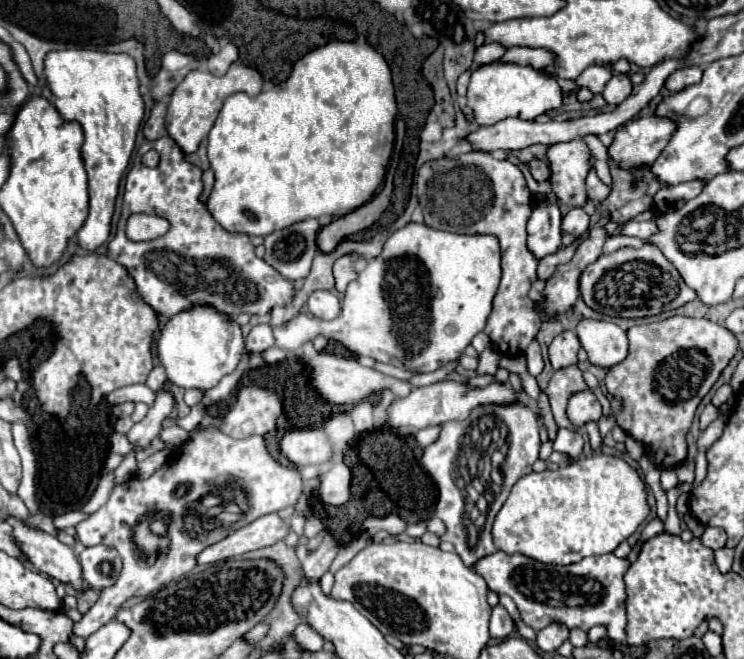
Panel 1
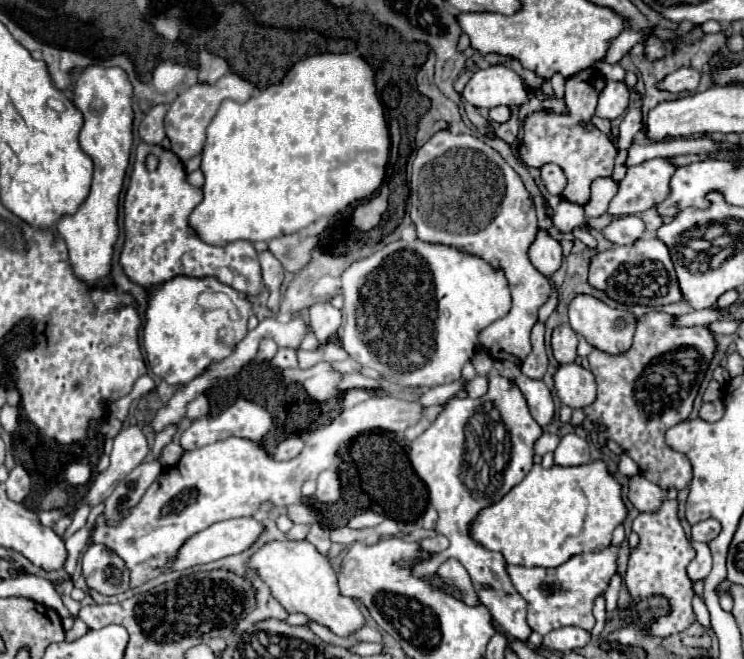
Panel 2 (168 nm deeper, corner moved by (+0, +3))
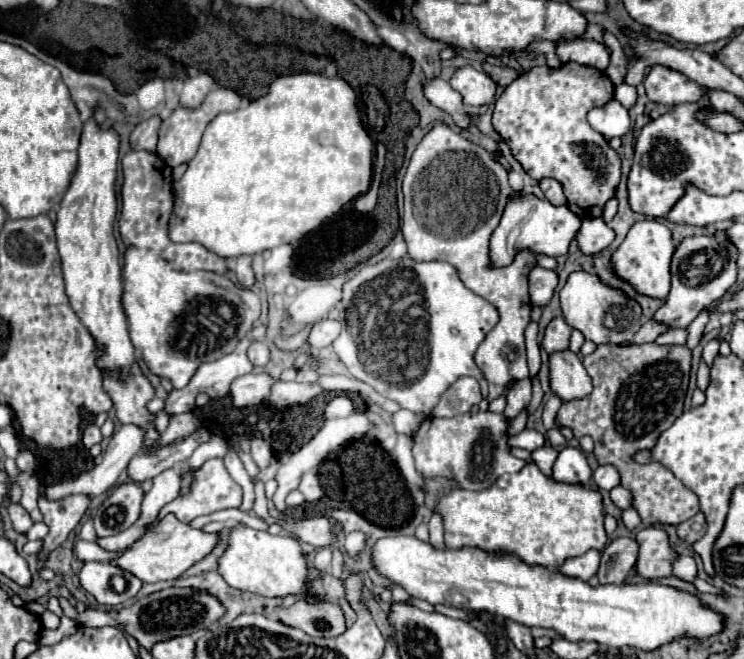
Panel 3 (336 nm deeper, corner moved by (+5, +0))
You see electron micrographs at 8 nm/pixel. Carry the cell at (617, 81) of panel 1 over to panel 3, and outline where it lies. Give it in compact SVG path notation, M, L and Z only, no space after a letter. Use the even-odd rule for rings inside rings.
M611 99L603 107L591 109L589 115L587 115L587 121L589 121L589 125L595 131L599 131L607 139L623 137L631 129L631 121L629 121L627 109L621 103L617 103L615 99Z

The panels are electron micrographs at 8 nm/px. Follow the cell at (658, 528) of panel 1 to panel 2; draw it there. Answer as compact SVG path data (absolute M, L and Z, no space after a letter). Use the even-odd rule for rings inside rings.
M632 476L630 480L630 492L628 498L630 502L646 514L654 514L658 512L658 508L662 506L662 502L666 500L668 492L662 492L662 488L658 488L658 484L646 480L644 476Z

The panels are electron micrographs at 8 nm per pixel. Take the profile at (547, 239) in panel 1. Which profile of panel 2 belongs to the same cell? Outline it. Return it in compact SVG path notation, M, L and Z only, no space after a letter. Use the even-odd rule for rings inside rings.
M538 230L534 244L530 244L530 262L538 272L550 278L562 262L562 246L546 230Z

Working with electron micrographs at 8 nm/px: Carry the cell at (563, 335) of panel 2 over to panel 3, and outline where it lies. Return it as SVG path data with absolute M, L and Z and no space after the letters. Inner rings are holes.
M555 317L545 329L545 337L543 337L541 345L547 353L565 351L569 347L569 335L571 335L571 327L565 323L565 319Z

